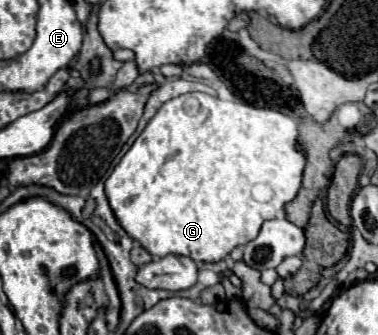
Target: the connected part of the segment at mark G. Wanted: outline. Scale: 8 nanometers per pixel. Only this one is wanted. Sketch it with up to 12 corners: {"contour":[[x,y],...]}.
{"contour":[[191,92],[105,180],[151,256],[219,262],[301,188],[291,116]]}

